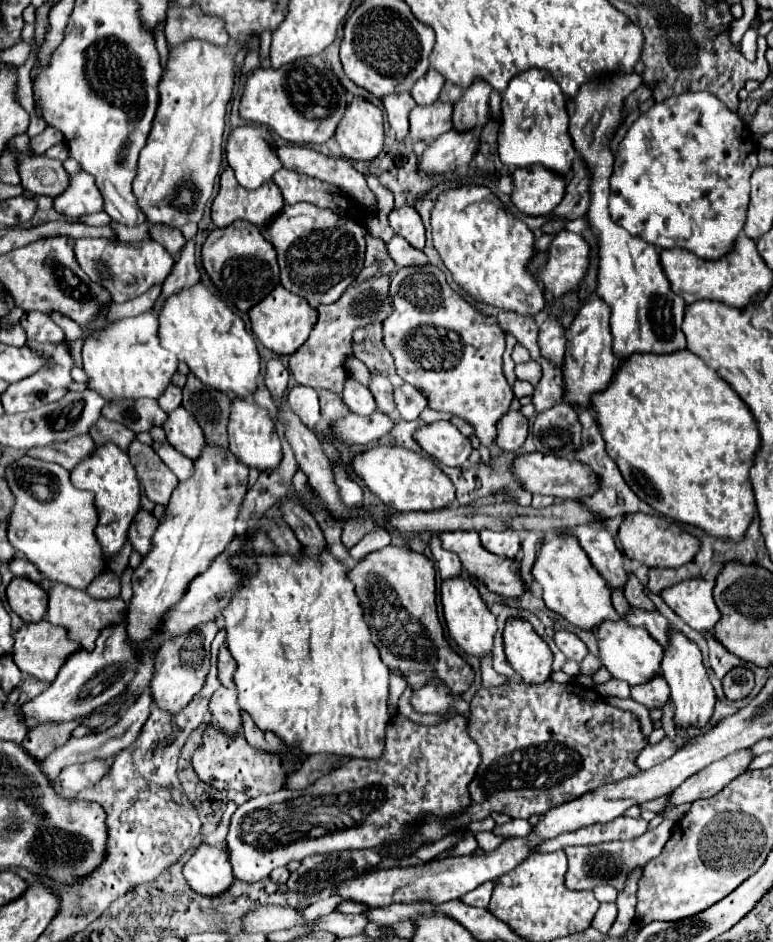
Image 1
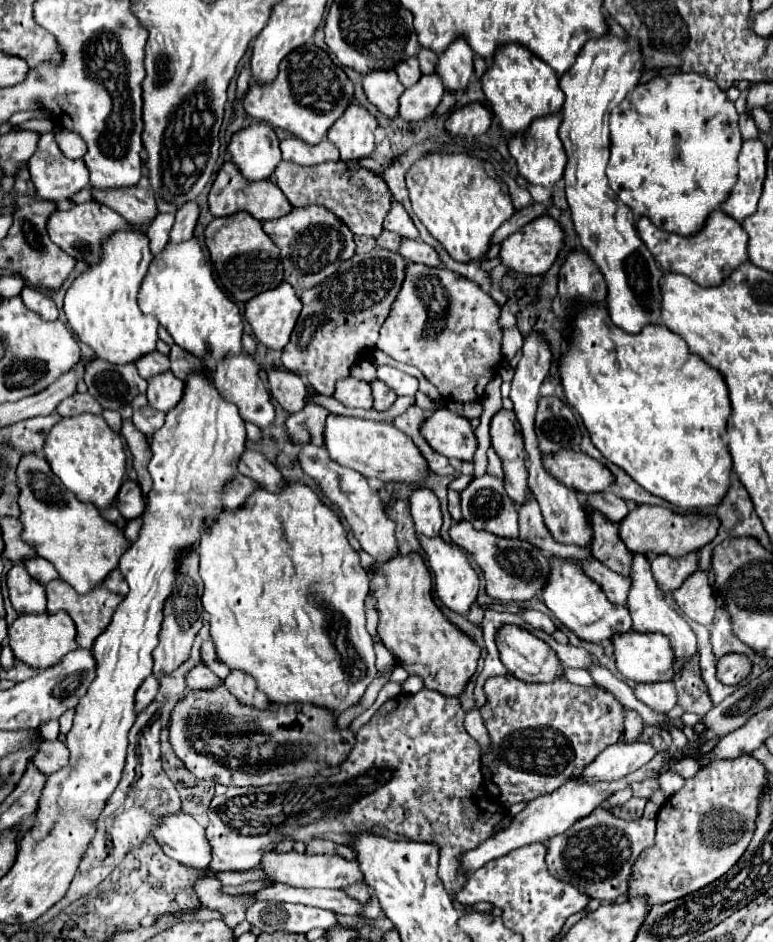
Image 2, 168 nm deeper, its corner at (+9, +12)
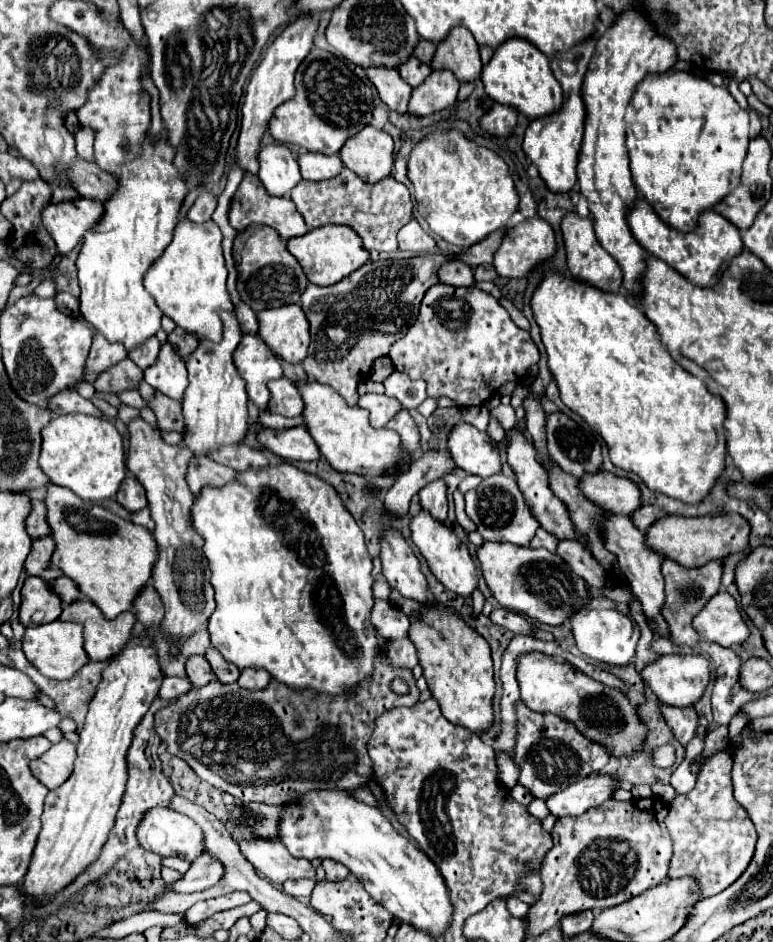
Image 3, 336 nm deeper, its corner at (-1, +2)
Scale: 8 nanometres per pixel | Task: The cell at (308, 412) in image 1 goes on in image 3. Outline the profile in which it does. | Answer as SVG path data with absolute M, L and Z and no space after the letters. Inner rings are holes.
M280 377L276 381L270 381L268 389L270 389L268 413L278 413L284 417L296 417L304 411L302 397L290 379Z

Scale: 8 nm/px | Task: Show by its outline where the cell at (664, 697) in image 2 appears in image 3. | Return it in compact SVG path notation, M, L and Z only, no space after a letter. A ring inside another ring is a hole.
M662 705L662 715L680 745L686 747L696 737L700 717L694 709L672 709L668 705Z

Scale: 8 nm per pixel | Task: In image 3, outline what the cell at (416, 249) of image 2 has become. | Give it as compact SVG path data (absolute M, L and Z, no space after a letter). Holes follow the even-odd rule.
M454 261L454 263L448 263L444 265L444 269L440 269L440 281L442 283L448 283L448 285L462 285L462 287L468 287L474 283L474 275L472 275L472 267L460 263L460 261Z

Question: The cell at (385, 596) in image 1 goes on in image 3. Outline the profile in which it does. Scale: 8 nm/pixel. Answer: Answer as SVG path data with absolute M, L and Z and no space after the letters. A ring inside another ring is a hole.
M426 609L426 613L410 617L410 621L410 641L418 649L418 659L424 669L428 689L438 701L444 717L450 723L464 727L476 735L486 733L494 723L492 699L496 693L490 645L486 643L486 639L474 629L466 627L454 611L440 613L438 609ZM440 623L444 625L442 633L438 633Z

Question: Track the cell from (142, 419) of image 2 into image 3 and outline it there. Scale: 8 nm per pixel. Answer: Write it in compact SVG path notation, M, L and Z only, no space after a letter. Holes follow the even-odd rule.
M126 389L126 391L122 391L122 393L118 395L118 399L120 399L122 403L130 405L130 407L136 407L136 409L140 409L140 407L146 407L146 403L144 403L144 399L140 397L138 389Z

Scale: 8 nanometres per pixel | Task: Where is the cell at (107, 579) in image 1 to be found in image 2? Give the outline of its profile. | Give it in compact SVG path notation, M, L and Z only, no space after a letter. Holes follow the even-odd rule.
M118 569L110 571L110 575L104 579L104 587L108 587L112 593L126 595L126 581L122 579L122 573Z

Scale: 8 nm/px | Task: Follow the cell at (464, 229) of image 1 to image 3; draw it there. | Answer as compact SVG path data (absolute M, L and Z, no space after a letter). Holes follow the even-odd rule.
M456 129L428 133L414 145L408 157L408 179L414 185L418 213L436 235L460 249L504 227L518 207L518 193L504 159L492 149L474 145Z

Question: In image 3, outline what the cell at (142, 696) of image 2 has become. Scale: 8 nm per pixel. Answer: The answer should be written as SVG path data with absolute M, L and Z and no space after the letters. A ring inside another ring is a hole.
M164 677L162 685L160 685L160 697L176 699L182 693L186 693L188 689L192 689L188 679L184 679L184 677Z

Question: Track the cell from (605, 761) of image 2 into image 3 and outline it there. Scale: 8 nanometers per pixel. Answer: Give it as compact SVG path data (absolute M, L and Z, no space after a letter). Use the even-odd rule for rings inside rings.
M592 773L590 777L586 777L574 785L570 785L568 789L548 797L546 807L554 817L580 815L586 809L602 805L608 797L612 797L616 791L616 783L618 781L612 779L610 775Z

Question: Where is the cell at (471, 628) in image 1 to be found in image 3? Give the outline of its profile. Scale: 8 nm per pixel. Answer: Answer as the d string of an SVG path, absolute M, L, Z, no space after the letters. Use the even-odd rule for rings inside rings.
M420 509L410 519L410 531L412 531L410 537L412 537L414 545L418 547L422 557L428 561L434 577L446 589L450 589L456 595L470 595L478 587L478 569L476 569L476 563L472 561L470 553L468 553L468 547L452 533L450 527L446 527L440 521L436 521L428 511Z

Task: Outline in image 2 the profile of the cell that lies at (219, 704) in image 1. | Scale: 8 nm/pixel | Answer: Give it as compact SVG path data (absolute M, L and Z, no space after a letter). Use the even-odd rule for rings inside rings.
M202 663L198 667L194 667L188 677L186 677L186 685L188 689L192 691L210 691L210 689L216 689L218 685L222 685L222 681L208 669L204 667Z

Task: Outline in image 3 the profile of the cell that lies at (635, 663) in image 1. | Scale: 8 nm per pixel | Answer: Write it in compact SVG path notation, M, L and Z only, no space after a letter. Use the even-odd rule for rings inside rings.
M662 655L656 663L644 669L642 679L650 685L660 703L672 707L692 707L704 695L710 683L710 673L710 661L704 655Z

